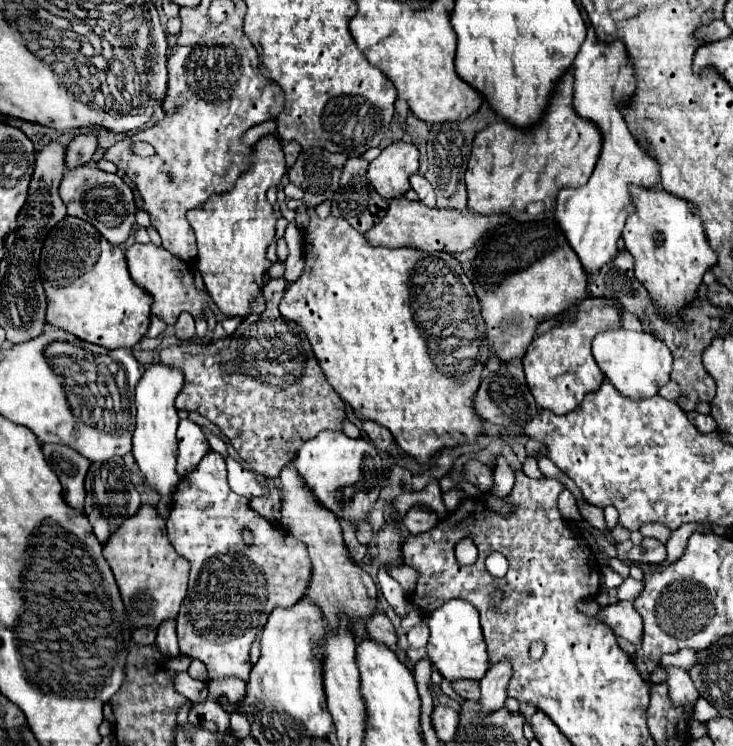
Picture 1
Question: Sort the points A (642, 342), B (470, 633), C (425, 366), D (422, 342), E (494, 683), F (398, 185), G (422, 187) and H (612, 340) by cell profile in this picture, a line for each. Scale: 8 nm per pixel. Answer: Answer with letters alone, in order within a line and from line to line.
A H
B
C D
E
F
G

